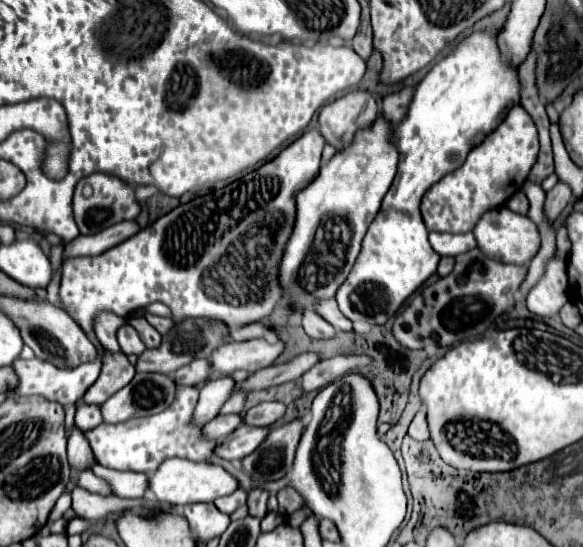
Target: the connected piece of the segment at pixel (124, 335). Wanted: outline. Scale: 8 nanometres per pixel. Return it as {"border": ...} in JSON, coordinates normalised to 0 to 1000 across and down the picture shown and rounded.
{"border":[[[218,590],[204,598],[201,620],[204,620],[208,642],[211,642],[214,649],[225,649],[225,645],[228,645],[228,649],[242,649],[242,645],[249,642],[249,634],[245,634],[235,605],[232,605],[225,594],[218,594]]]}

